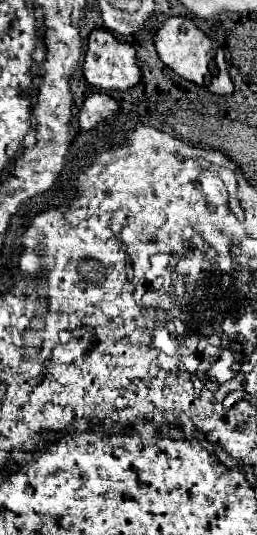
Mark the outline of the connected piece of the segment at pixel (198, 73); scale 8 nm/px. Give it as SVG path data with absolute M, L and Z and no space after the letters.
M173 16L167 18L155 32L155 48L159 58L181 78L195 82L199 86L207 86L211 92L219 96L227 96L233 92L233 82L229 78L227 62L225 62L225 52L217 42L213 42L205 32L201 32L191 20Z

